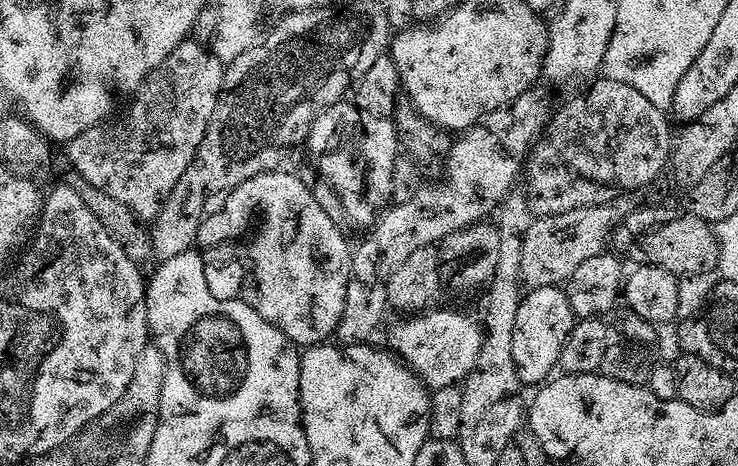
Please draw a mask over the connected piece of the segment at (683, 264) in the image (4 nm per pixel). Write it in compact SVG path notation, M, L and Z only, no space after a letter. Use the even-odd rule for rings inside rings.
M633 207L632 213L613 228L611 247L625 261L633 260L633 265L658 266L662 270L670 270L670 274L678 278L696 278L707 268L708 271L715 269L720 258L720 245L716 243L713 225L680 208Z

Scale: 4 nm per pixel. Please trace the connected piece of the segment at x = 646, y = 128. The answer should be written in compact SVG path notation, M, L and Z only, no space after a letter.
M596 78L585 88L588 88L585 92L578 93L573 100L553 111L522 169L522 180L528 183L526 195L533 217L566 214L566 210L578 210L582 206L607 204L617 196L633 194L654 183L669 167L674 128L672 132L665 109L654 106L654 102L638 94L634 86L626 86L626 82Z

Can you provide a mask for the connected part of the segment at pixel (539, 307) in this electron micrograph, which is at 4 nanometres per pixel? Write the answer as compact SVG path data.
M551 284L528 288L521 295L518 315L514 317L514 370L518 370L521 385L543 385L557 371L562 345L577 319L570 310L568 294L563 287Z

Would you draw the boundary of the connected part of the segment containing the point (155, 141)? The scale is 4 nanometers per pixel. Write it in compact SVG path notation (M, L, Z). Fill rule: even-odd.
M183 40L140 83L128 109L125 107L115 118L90 126L78 138L67 141L69 165L86 182L118 198L139 218L156 216L170 190L178 186L178 178L186 174L186 166L190 166L206 134L210 114L214 114L222 90L225 67L225 61L219 60L199 40Z

